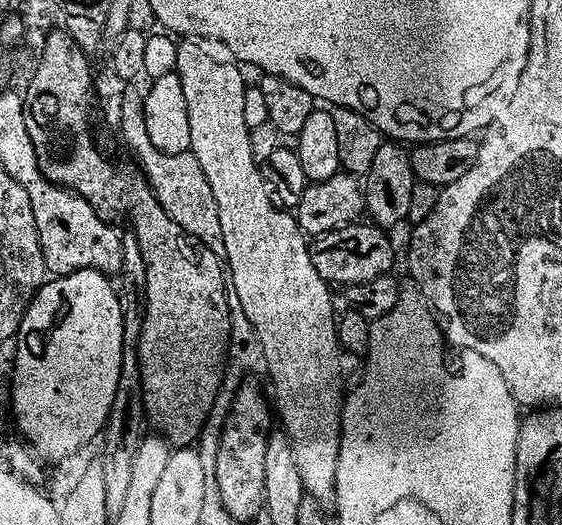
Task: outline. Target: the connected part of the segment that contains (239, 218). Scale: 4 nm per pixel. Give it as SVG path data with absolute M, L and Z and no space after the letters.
M195 40L185 41L188 42L178 44L175 72L182 79L186 111L190 111L190 151L196 156L198 163L202 163L202 171L206 171L206 179L210 179L210 187L218 203L218 219L222 223L222 239L226 243L223 256L230 274L230 289L234 294L235 304L246 315L259 344L263 364L268 364L268 373L276 388L274 405L278 410L278 417L284 420L283 432L288 434L294 447L294 455L298 458L298 471L302 471L304 492L317 502L331 502L336 495L338 455L342 447L346 400L346 389L344 393L340 386L342 346L338 332L338 312L332 306L333 290L322 279L322 275L318 275L312 262L309 242L297 218L274 204L261 166L256 166L256 153L252 150L254 133L246 127L246 119L242 115L249 86L239 73L241 70L235 64L227 65L226 62L211 57L202 46L192 42Z

